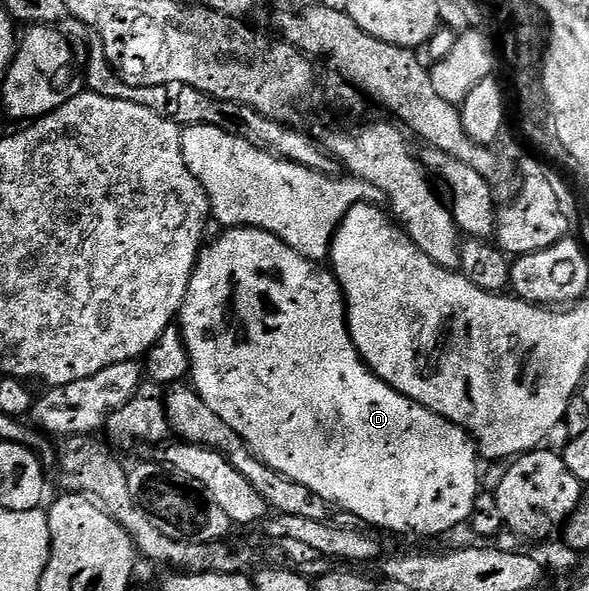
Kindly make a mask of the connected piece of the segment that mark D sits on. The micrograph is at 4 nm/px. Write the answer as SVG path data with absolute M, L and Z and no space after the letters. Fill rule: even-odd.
M229 228L220 233L211 245L208 243L200 251L199 261L195 264L177 317L177 327L183 333L183 345L191 359L189 380L205 406L209 406L209 410L213 410L213 414L217 414L217 418L221 418L225 426L233 426L233 430L241 434L251 451L273 471L293 482L301 482L301 486L309 486L315 496L320 496L336 509L344 508L345 511L352 512L357 519L364 520L359 522L372 529L384 528L387 532L416 532L419 536L439 536L442 532L453 531L458 524L466 525L473 514L473 502L477 502L481 491L481 457L467 429L451 424L441 414L433 414L433 410L405 398L368 368L351 341L343 291L339 288L338 280L326 267L313 267L312 261L297 254L288 244L281 242L281 238L260 228Z

